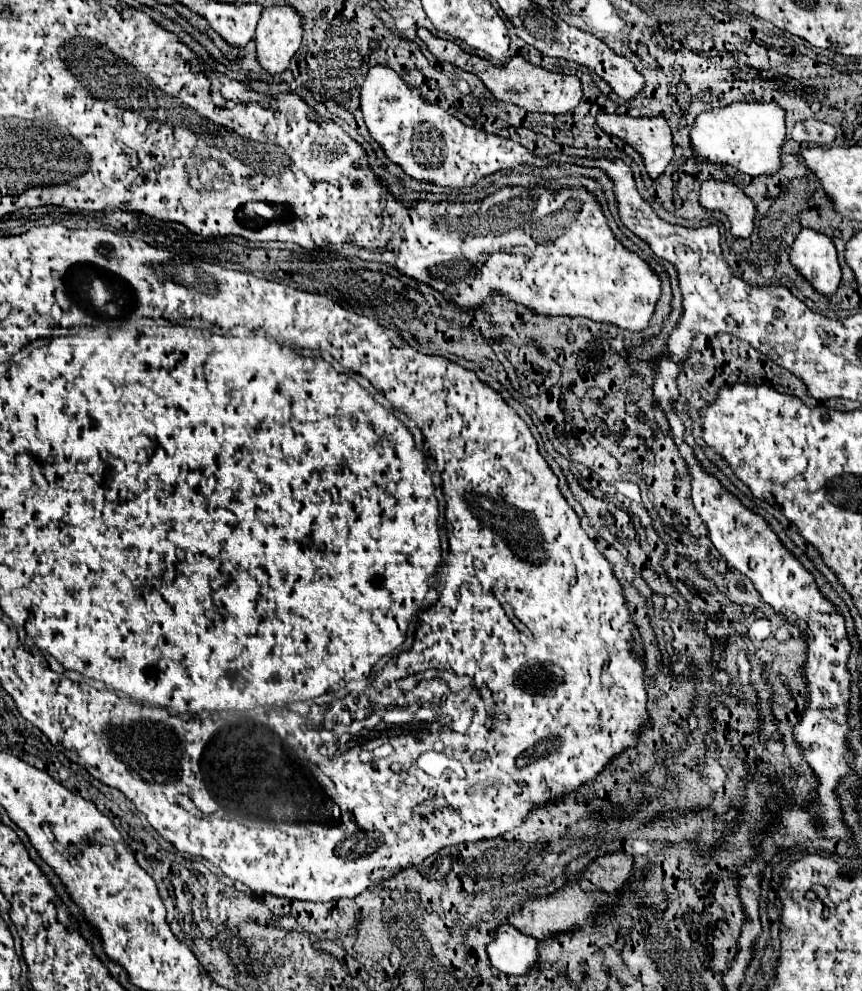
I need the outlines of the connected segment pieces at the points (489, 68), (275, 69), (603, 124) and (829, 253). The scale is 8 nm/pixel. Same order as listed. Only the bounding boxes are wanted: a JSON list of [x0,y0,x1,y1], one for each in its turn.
[[418,29,582,113],[256,5,302,75],[596,113,674,179],[790,229,842,295]]

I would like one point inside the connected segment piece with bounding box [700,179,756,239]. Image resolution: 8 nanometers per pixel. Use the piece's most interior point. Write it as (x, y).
(724, 196)

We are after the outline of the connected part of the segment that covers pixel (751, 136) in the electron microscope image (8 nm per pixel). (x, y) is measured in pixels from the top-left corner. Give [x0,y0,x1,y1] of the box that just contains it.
[690,103,786,175]

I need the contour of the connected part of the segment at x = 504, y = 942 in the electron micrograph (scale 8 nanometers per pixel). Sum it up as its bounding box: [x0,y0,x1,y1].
[488,925,540,975]

